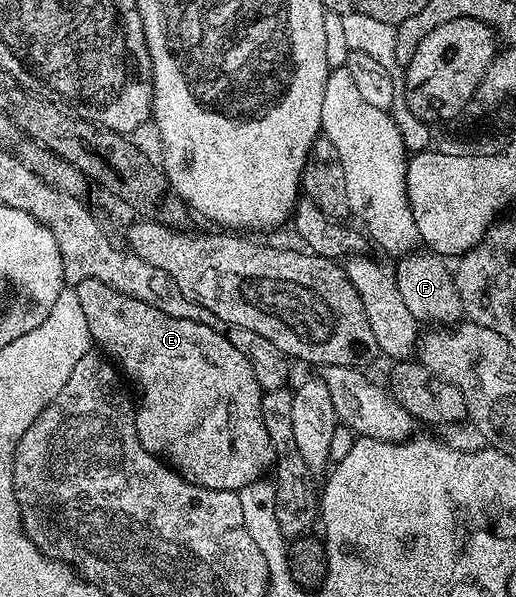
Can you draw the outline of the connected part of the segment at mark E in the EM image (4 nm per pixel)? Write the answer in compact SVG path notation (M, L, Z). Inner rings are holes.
M85 280L76 285L76 290L87 317L90 341L96 347L98 344L102 348L98 349L126 377L133 379L132 387L139 401L135 408L135 430L139 442L151 455L164 460L195 486L236 493L262 479L265 471L274 467L271 434L267 434L267 426L263 426L263 389L255 378L251 362L224 332L216 332L211 326L187 318L171 318L171 314L163 314L163 310L155 310L155 306L147 306L147 302L139 302L139 298L131 298L98 280Z

